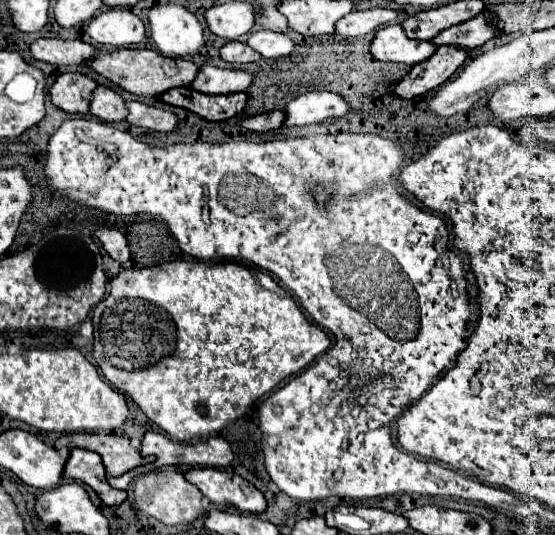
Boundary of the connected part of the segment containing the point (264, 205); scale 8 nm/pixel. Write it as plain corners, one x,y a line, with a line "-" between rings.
68,119
68,121
64,121
62,127
50,137
44,173
46,173
46,177
50,179
50,187
52,187
54,193
62,193
62,195
66,195
68,199
78,201
78,203
82,203
82,205
86,205
86,207
94,207
94,209
100,209
100,211
106,211
106,213
114,213
114,215
138,215
138,213
148,213
148,215
162,217
162,219
170,225
170,231
172,231
172,235
176,237
180,249
186,251
188,255
196,257
196,259
202,259
202,261
210,261
210,259
244,259
244,261
250,261
250,263
262,267
264,271
276,275
276,277
280,279
280,283
282,283
286,289
290,289
290,291
300,299
302,307
310,313
310,317
312,317
318,325
322,325
322,327
326,327
328,331
332,331
332,335
334,335
334,339
336,339
336,345
332,345
330,351
326,351
326,353
322,355
322,359
318,359
310,369
306,369
304,373
300,373
298,377
290,379
282,389
274,391
274,393
272,393
272,395
270,395
270,397
258,407
258,421
260,421
260,431
262,431
262,453
264,453
264,465
266,465
266,471
268,471
270,479
272,479
272,481
274,481
274,483
276,483
286,495
290,495
292,499
300,499
300,501
314,501
314,499
324,499
324,497
330,497
330,495
350,497
350,499
370,499
370,497
382,497
382,495
394,495
394,493
420,493
420,495
460,497
460,499
480,501
480,503
486,503
486,505
490,505
490,507
514,505
514,503
516,503
516,497
512,497
508,491
502,491
502,489
498,489
498,487
490,487
490,485
482,485
482,483
478,483
478,481
474,481
474,479
470,479
470,477
458,475
456,471
452,471
452,469
448,469
448,467
444,467
444,465
436,465
436,463
432,463
432,461
420,461
420,459
416,459
416,457
412,457
412,455
406,455
404,451
396,449
396,447
392,445
392,439
390,439
390,425
392,425
392,421
404,411
404,399
408,401
406,406
414,403
414,401
418,401
418,399
430,389
430,385
438,379
438,375
440,375
442,371
454,367
454,363
456,363
456,359
458,359
458,353
466,347
466,339
468,339
468,335
470,335
470,331
466,331
466,325
468,325
468,321
470,321
470,307
468,307
466,279
464,279
464,267
462,267
462,261
458,263
458,255
456,255
456,253
448,253
450,257
454,255
454,267
444,267
444,259
440,257
440,253
438,253
438,249
436,249
434,245
436,245
438,237
442,237
442,239
448,237
448,235
444,235
444,233
448,233
446,223
444,223
440,217
436,217
434,213
426,213
426,211
414,207
412,203
408,203
404,197
398,195
398,191
396,191
396,185
398,185
396,177
398,177
398,173
400,173
404,161
406,161
406,155
402,153
402,149
400,149
394,141
390,141
390,139
386,139
386,137
380,137
380,135
360,135
360,133
358,133
358,135
352,135
352,133
340,133
340,135
316,135
316,139
286,139
286,141
274,139
274,141
268,141
268,143
230,141
230,143
224,143
224,145
212,145
212,143
186,143
186,145
184,145
184,143
178,143
178,145
172,145
172,147
168,147
168,149
158,149
158,147
148,147
148,145
136,141
136,139
130,137
128,133
118,131
118,129
114,129
114,127
108,125
108,123
92,121
92,119

